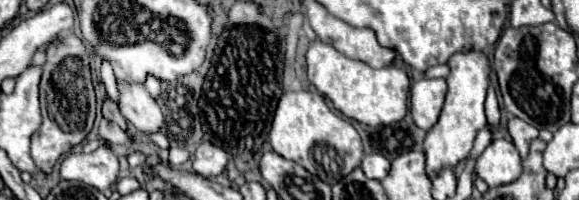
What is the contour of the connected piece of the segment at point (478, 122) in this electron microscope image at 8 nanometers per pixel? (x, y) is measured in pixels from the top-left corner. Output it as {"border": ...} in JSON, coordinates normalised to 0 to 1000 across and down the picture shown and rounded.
{"border":[[[808,255],[798,275],[784,275],[774,305],[777,375],[774,405],[774,475],[767,505],[767,545],[753,605],[753,625],[736,665],[732,695],[732,765],[736,765],[736,875],[746,895],[763,845],[784,845],[794,805],[801,805],[815,745],[822,665],[839,625],[836,575],[836,495],[843,445],[843,285],[829,255]]]}

